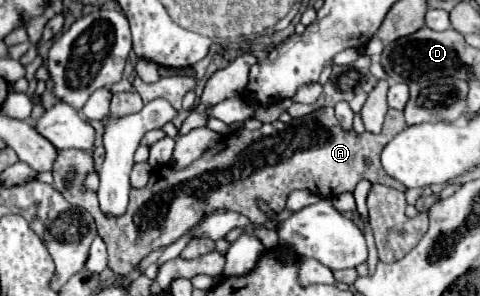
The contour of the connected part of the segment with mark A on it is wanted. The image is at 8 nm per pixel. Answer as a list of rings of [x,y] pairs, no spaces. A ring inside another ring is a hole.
[[[325,106],[321,110],[315,110],[299,120],[293,120],[291,124],[283,124],[283,122],[271,122],[271,124],[263,124],[263,128],[259,130],[237,130],[233,132],[231,136],[227,136],[225,140],[219,142],[219,146],[215,148],[209,148],[201,158],[197,158],[189,168],[185,170],[177,170],[173,166],[161,166],[161,168],[155,168],[151,172],[151,178],[147,182],[147,186],[139,188],[139,190],[131,190],[129,194],[129,206],[127,206],[127,212],[119,218],[105,218],[105,214],[101,212],[99,208],[99,202],[97,202],[97,194],[91,192],[91,190],[85,190],[83,188],[83,182],[85,182],[85,176],[89,172],[93,172],[93,158],[91,154],[83,152],[83,150],[57,150],[57,160],[53,162],[53,186],[57,190],[63,192],[63,196],[71,202],[71,204],[77,204],[81,208],[85,208],[97,222],[97,230],[99,230],[99,236],[103,238],[103,242],[107,244],[107,250],[109,250],[109,268],[117,274],[117,276],[127,276],[151,250],[155,248],[163,248],[163,246],[169,246],[171,242],[175,242],[179,236],[187,234],[201,218],[201,214],[209,212],[209,210],[217,210],[217,208],[227,208],[227,210],[235,210],[235,212],[241,212],[245,214],[247,218],[255,224],[263,224],[268,220],[266,214],[263,214],[259,208],[257,208],[257,198],[263,198],[275,212],[283,212],[285,210],[285,202],[287,202],[287,196],[289,192],[293,190],[311,190],[313,194],[317,196],[325,196],[325,198],[331,198],[331,196],[339,196],[343,192],[353,192],[357,182],[359,180],[369,180],[369,182],[375,184],[385,184],[385,186],[393,186],[401,192],[407,192],[407,188],[397,182],[395,178],[391,178],[389,174],[386,174],[382,168],[380,162],[381,150],[385,148],[385,144],[395,136],[399,134],[401,130],[405,130],[407,124],[405,124],[405,116],[403,112],[397,112],[397,110],[389,110],[387,112],[387,118],[385,118],[385,124],[383,124],[383,132],[381,134],[371,134],[371,132],[363,132],[361,136],[357,136],[357,132],[349,130],[345,132],[341,128],[341,124],[337,124],[337,118],[333,114],[333,108],[331,106]],[[369,156],[371,164],[365,164],[363,158]],[[69,170],[77,170],[77,178],[75,182],[65,188],[63,184],[63,178],[67,176]]]

